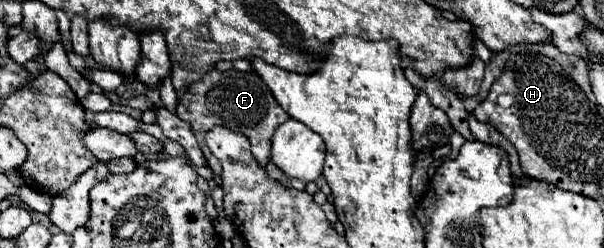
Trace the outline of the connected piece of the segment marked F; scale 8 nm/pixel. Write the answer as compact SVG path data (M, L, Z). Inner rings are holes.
M213 69L213 71L205 73L199 81L191 83L187 87L185 95L177 103L177 115L183 121L191 123L201 149L205 149L203 137L213 125L221 125L231 131L247 135L251 141L251 151L261 165L265 165L269 161L271 137L273 137L275 129L283 121L289 119L289 115L275 101L273 93L267 89L267 85L263 83L263 79L257 73L251 73L251 71L243 73L237 69L229 69L229 71Z

